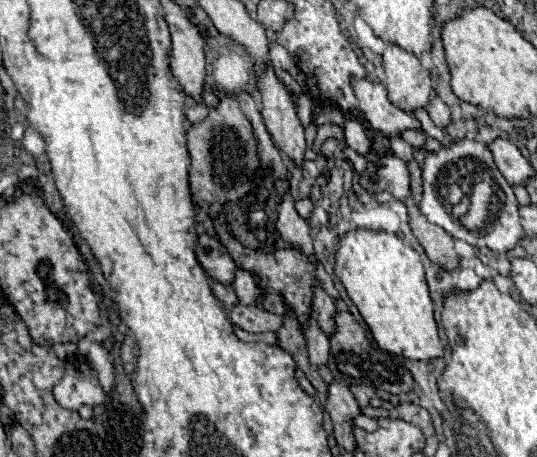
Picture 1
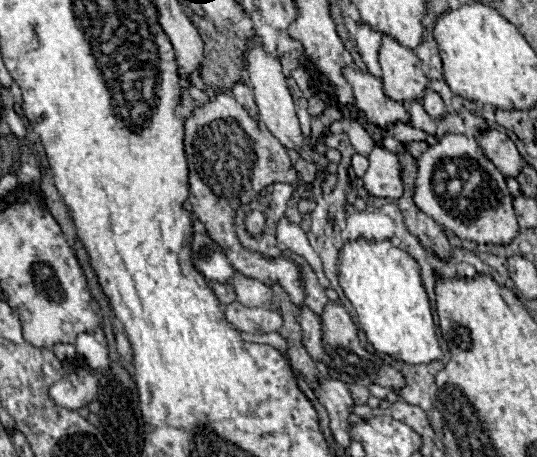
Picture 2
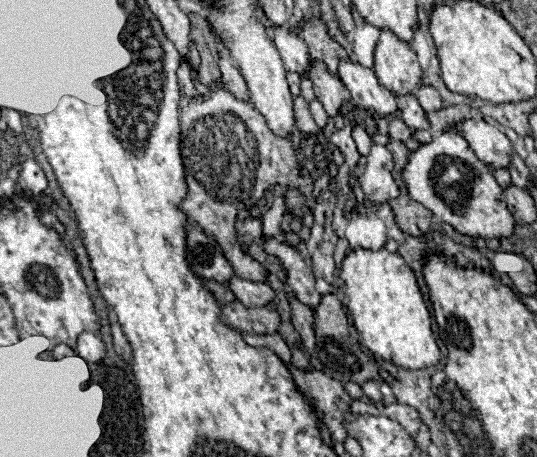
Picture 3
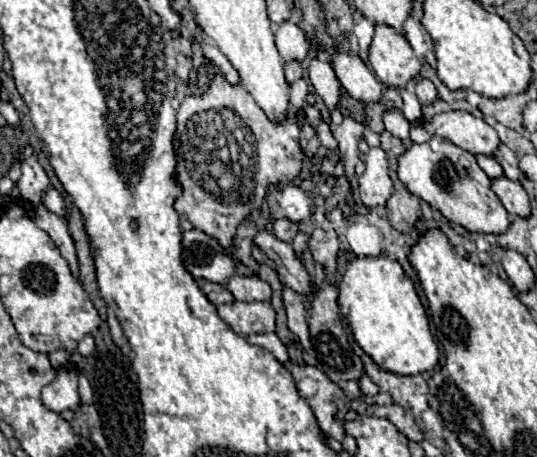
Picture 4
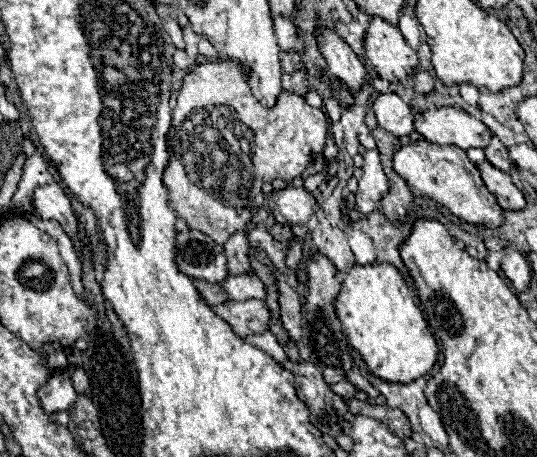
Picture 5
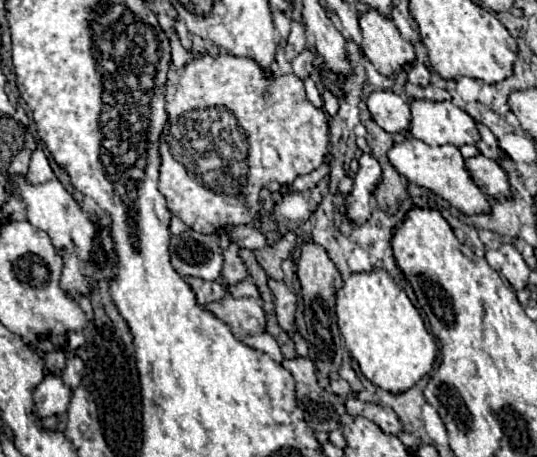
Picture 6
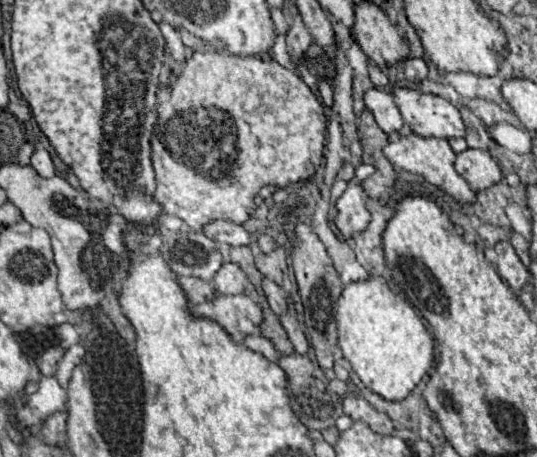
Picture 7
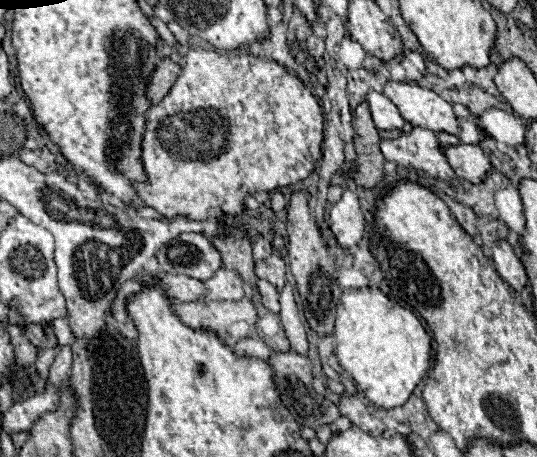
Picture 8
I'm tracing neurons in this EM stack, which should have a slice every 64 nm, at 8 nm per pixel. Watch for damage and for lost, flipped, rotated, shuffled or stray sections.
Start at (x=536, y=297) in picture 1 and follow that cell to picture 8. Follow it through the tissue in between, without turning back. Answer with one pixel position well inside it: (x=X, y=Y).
(x=509, y=268)

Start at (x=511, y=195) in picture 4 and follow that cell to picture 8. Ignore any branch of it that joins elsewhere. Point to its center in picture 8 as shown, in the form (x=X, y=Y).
(x=468, y=161)

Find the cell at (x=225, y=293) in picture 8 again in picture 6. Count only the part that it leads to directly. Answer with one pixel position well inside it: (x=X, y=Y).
(x=234, y=273)

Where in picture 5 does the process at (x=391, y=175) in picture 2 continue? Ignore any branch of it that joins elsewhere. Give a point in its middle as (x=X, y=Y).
(x=373, y=186)

